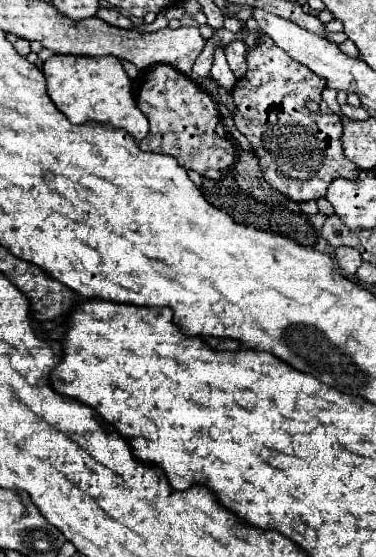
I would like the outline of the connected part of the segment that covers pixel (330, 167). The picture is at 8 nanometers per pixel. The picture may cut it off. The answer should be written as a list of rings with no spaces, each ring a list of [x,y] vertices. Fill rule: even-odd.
[[[264,35],[256,49],[246,55],[248,71],[238,79],[232,97],[236,111],[232,113],[236,127],[252,145],[260,159],[260,171],[266,183],[284,193],[288,199],[302,203],[326,195],[328,185],[338,179],[356,179],[360,169],[344,157],[342,151],[342,121],[322,101],[323,77],[316,75],[306,65],[292,61],[268,35]],[[306,101],[316,101],[318,113],[306,109]]]

